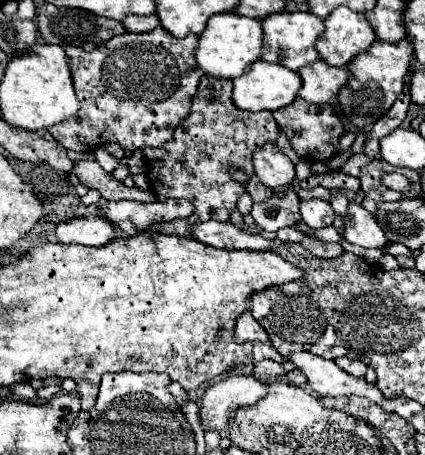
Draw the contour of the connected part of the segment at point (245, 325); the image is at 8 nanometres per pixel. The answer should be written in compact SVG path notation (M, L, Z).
M249 311L241 313L237 317L237 325L233 331L233 337L237 343L255 343L255 341L267 341L267 333L265 329L253 319L253 315Z

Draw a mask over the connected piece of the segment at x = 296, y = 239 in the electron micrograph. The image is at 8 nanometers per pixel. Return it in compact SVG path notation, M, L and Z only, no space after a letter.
M283 227L283 229L279 229L277 231L277 237L283 241L283 243L301 243L303 241L303 237L305 237L305 233L301 233L299 229L295 229L295 227Z

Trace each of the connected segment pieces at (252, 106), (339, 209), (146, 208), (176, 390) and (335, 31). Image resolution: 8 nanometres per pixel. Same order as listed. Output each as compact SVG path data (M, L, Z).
M257 61L251 63L249 69L237 79L233 79L233 103L235 107L243 111L277 111L281 107L287 107L293 103L297 97L297 91L301 89L301 77L299 73L283 67L283 65L273 65L267 61Z
M331 191L329 203L331 203L331 207L335 209L335 213L339 213L339 215L345 215L345 211L347 211L347 207L349 207L349 201L347 201L347 197L345 197L341 191Z
M167 199L155 203L111 201L101 209L101 217L119 225L125 235L137 235L155 223L187 219L193 215L193 203L187 199Z
M171 383L171 385L169 385L169 391L171 391L171 395L173 395L173 399L177 401L177 405L179 405L179 407L183 407L183 405L189 401L187 391L185 391L179 383Z
M337 7L325 19L325 31L317 39L321 61L333 67L345 67L359 51L365 51L375 41L375 31L363 13L347 7Z

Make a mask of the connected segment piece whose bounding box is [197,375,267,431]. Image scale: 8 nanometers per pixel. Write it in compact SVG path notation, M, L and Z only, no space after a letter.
M231 375L213 383L199 405L199 421L203 431L221 431L229 421L229 411L253 405L267 393L267 385L253 375Z

